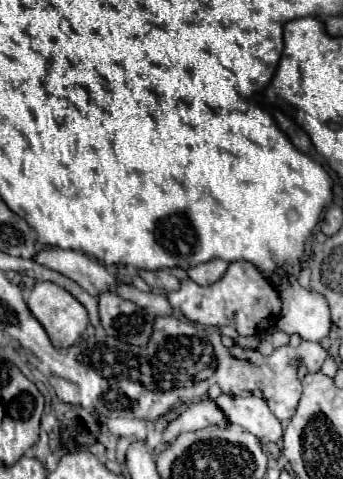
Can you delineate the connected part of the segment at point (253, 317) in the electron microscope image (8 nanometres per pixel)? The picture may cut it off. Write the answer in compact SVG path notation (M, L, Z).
M231 262L227 274L211 286L199 286L193 280L185 280L177 292L169 294L169 302L191 322L203 326L233 326L241 336L257 336L265 332L281 314L281 298L277 290L249 262Z

